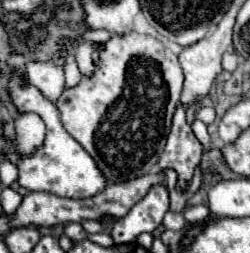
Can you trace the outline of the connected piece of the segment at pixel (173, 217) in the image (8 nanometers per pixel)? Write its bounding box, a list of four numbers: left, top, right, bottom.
[164,211,186,231]

